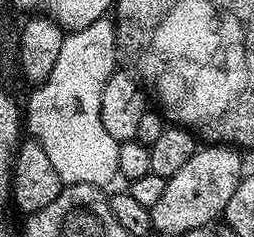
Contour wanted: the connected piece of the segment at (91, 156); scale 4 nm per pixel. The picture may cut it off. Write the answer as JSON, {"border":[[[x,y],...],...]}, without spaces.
{"border":[[[112,19],[96,20],[91,26],[83,26],[83,30],[66,35],[63,46],[59,46],[59,58],[55,66],[51,66],[51,74],[42,84],[36,85],[29,96],[29,105],[23,108],[23,120],[27,132],[32,139],[47,150],[47,158],[51,158],[56,172],[59,173],[62,185],[96,184],[106,186],[119,173],[119,141],[111,138],[107,130],[103,130],[103,118],[99,118],[99,102],[103,102],[103,86],[107,86],[107,78],[111,78],[118,67],[116,46],[117,29]]]}

